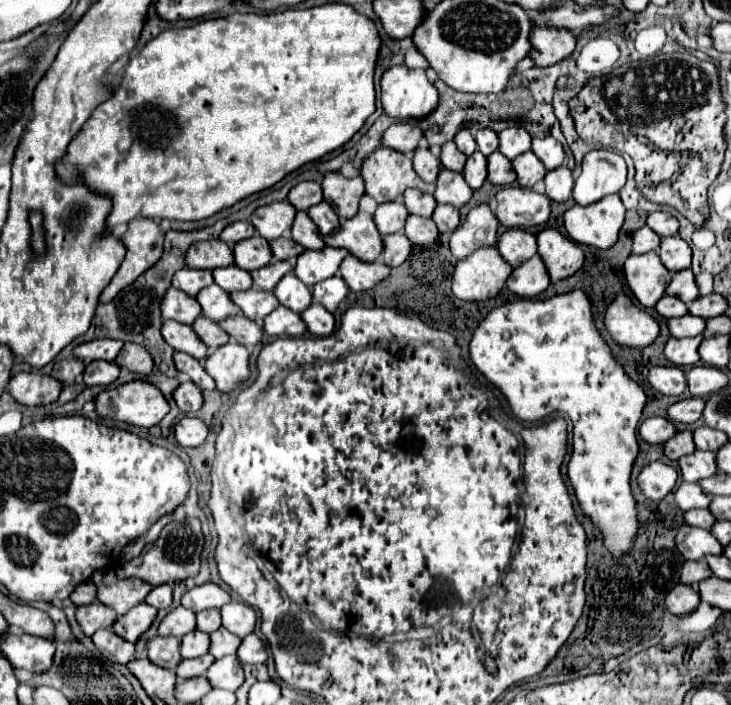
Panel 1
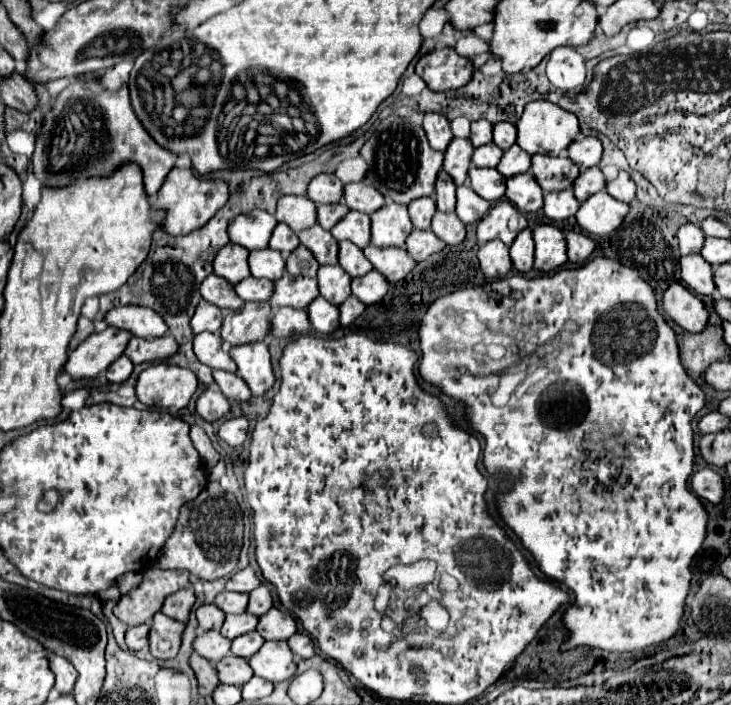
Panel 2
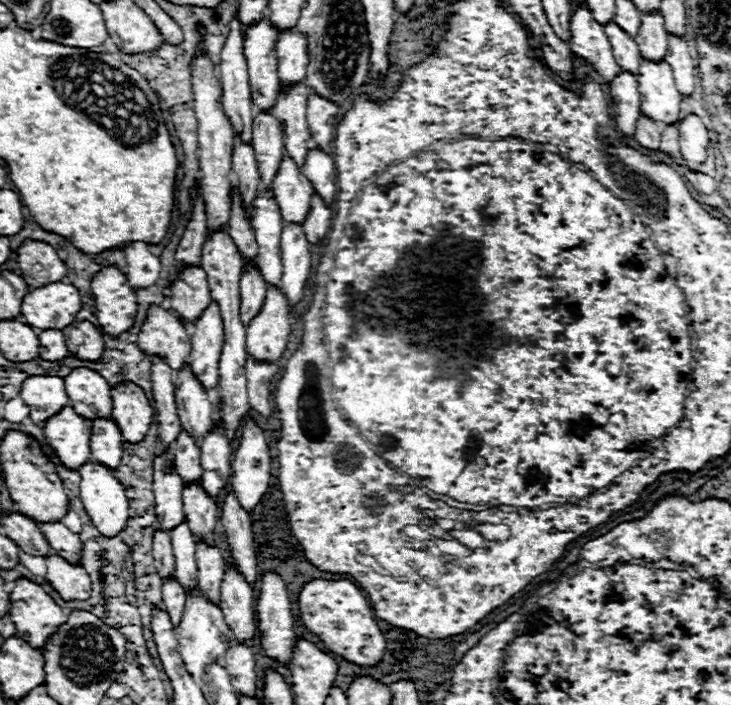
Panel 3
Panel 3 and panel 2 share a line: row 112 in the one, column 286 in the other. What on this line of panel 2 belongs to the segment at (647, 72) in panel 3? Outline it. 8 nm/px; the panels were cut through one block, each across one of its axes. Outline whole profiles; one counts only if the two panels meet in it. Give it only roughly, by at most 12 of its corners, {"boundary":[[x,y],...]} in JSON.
{"boundary":[[264,642],[248,664],[274,684],[296,674],[286,642]]}

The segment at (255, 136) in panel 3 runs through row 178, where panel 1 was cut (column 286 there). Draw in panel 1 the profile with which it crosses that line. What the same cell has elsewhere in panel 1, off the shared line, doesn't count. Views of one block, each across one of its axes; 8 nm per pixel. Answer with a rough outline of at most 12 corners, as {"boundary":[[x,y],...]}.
{"boundary":[[270,262],[252,270],[254,286],[272,292],[280,278],[292,272],[290,262]]}

